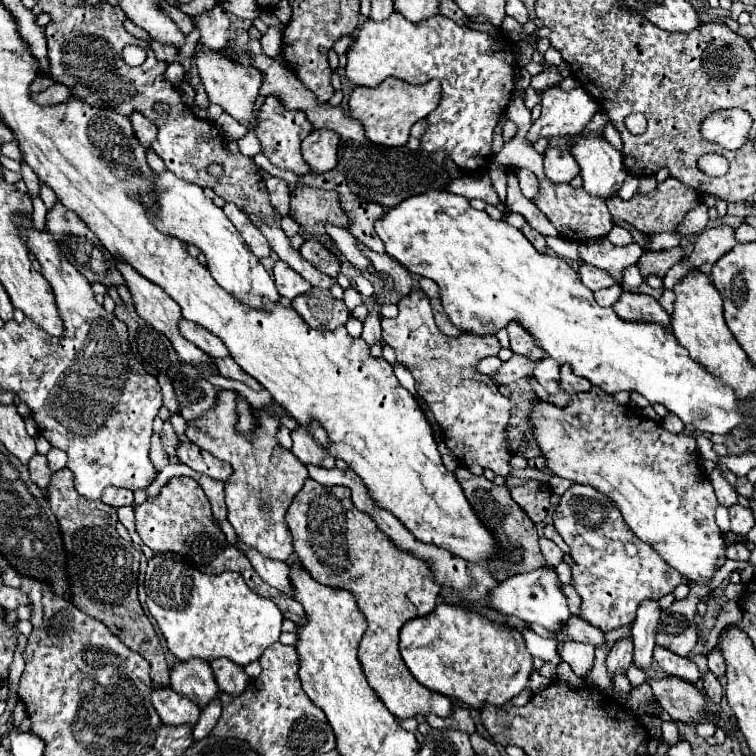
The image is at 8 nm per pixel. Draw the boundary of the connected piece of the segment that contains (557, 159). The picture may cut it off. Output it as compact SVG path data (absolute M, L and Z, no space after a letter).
M547 146L543 152L545 158L545 174L551 182L571 182L579 174L579 164L571 156L569 150L559 146Z

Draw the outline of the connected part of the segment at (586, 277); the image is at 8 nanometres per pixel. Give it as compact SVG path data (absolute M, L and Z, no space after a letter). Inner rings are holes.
M583 264L579 268L579 278L581 282L589 288L589 290L601 290L601 288L609 288L609 286L615 286L615 278L611 278L611 274L599 270L597 266L591 266L591 264Z

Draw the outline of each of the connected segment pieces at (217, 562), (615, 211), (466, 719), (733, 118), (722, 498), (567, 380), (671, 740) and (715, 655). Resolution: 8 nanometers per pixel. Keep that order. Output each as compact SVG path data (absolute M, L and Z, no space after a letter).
M185 476L171 478L155 498L149 498L141 506L133 506L133 512L135 512L137 534L141 536L143 544L149 546L155 554L161 554L161 552L179 554L185 560L189 560L189 564L193 564L195 568L199 568L205 574L219 574L219 572L227 572L227 570L239 572L239 574L243 574L243 578L247 580L247 584L253 592L257 592L259 596L271 598L281 608L281 612L289 610L301 618L305 616L303 606L297 600L287 598L287 594L279 594L279 590L275 590L273 586L267 586L255 574L255 570L247 562L247 558L233 544L229 544L225 540L225 534L221 532L221 528L213 520L209 500L195 480L185 478Z
M667 178L665 182L657 184L657 188L649 194L635 194L631 200L621 200L619 196L611 196L605 200L607 208L614 222L629 222L631 226L635 226L639 232L651 232L651 234L659 234L659 232L675 232L677 224L683 220L683 216L695 208L701 200L697 190L681 184L675 178Z
M453 706L453 712L451 716L447 718L439 718L435 714L427 714L425 716L427 724L433 726L433 728L455 728L455 730L463 730L463 732L469 732L473 734L475 732L475 724L473 724L473 718L469 716L469 712L461 706Z
M739 108L713 112L703 124L703 138L727 148L737 150L747 142L747 132L751 128L751 116Z
M715 466L715 472L709 474L709 482L711 482L713 488L715 488L715 494L717 494L719 504L725 506L725 508L729 508L729 506L733 506L733 504L737 502L737 494L735 494L735 488L723 478L723 474L717 472L717 468L719 468L719 466Z
M561 366L561 382L559 384L561 384L561 390L565 390L569 394L579 394L579 392L585 392L591 388L591 382L575 376L569 366Z
M663 722L663 734L661 740L667 742L670 746L674 745L678 741L678 730L674 722Z
M715 648L715 650L707 656L707 660L709 660L709 670L711 670L717 678L723 678L723 676L725 676L725 660L723 660L721 652Z

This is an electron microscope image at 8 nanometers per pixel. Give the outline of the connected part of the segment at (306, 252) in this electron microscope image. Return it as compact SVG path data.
M305 240L305 244L299 248L301 256L309 260L319 272L335 278L339 274L339 258L331 254L319 240Z

